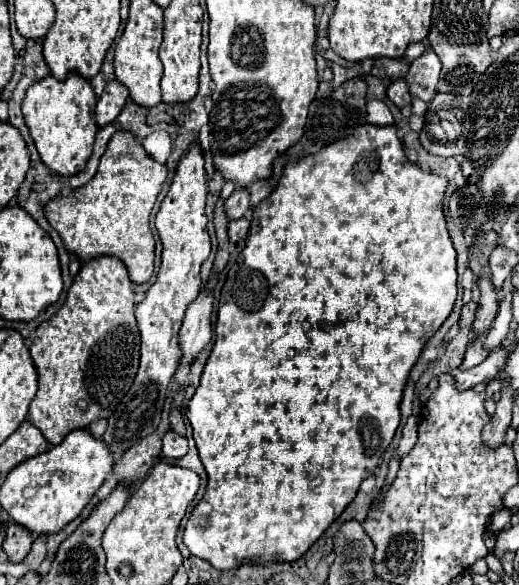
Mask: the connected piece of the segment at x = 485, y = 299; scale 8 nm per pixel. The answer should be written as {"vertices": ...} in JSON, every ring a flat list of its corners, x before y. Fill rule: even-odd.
{"vertices":[[480,277,478,285,480,285,480,303,478,303,478,311,476,311,476,321,472,323,474,337,486,335,498,313,498,293,496,293,494,285,490,283,490,279]]}

